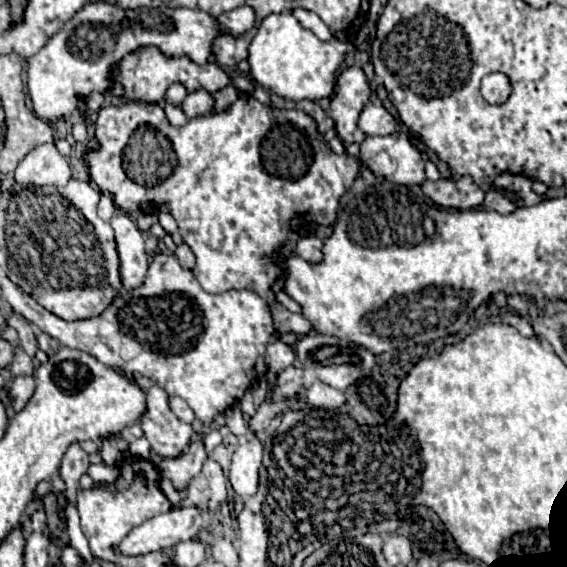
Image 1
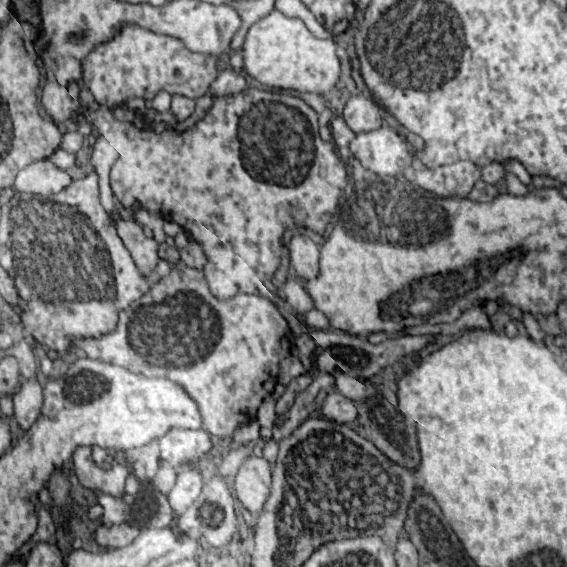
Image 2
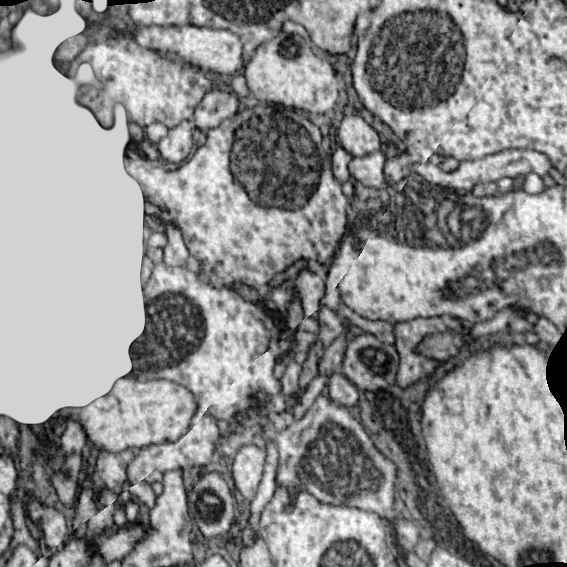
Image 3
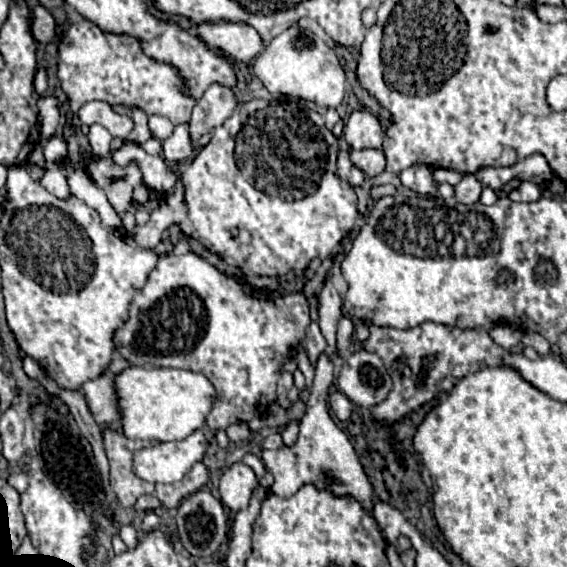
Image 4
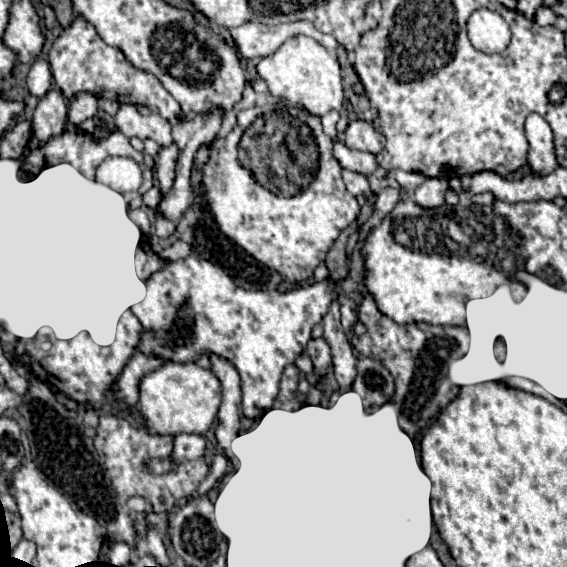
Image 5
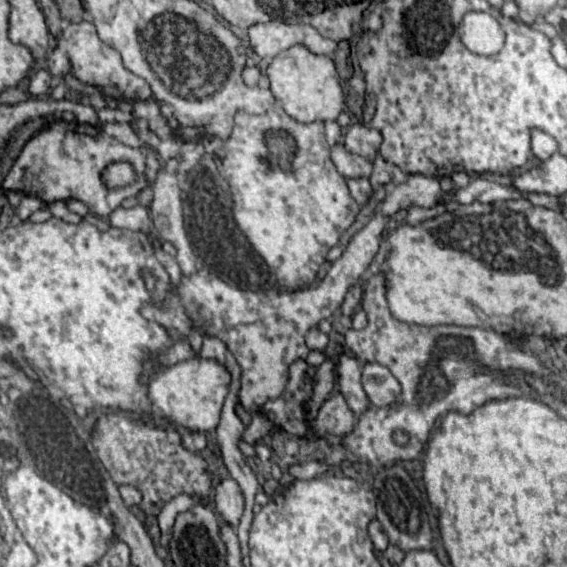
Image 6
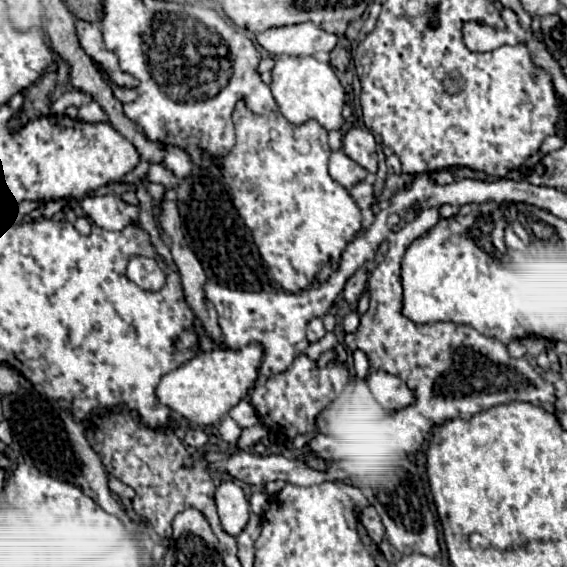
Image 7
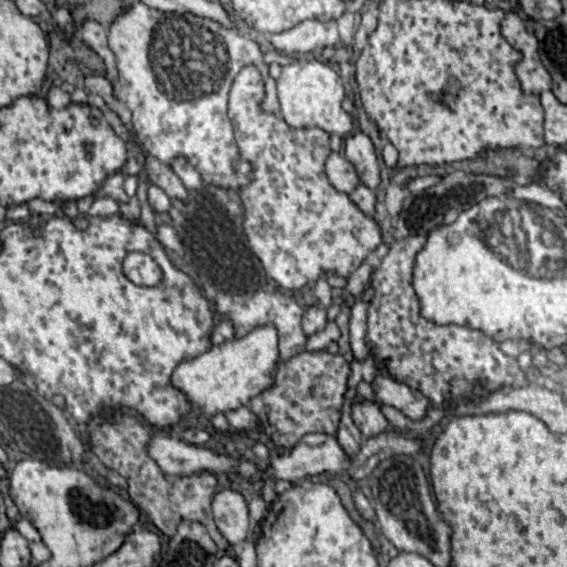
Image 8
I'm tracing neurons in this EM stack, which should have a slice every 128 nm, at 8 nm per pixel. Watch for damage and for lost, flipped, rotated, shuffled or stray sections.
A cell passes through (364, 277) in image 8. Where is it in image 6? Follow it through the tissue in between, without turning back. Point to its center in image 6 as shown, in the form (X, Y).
(355, 295)

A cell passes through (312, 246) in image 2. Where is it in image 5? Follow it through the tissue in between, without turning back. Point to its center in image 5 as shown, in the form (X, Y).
(345, 360)

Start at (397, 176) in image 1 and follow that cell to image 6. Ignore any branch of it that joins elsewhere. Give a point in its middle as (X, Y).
(351, 166)

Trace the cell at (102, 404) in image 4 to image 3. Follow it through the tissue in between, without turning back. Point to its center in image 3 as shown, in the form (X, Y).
(73, 441)

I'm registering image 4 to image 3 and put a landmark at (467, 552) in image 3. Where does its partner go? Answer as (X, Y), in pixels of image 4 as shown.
(458, 562)

